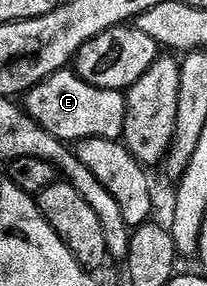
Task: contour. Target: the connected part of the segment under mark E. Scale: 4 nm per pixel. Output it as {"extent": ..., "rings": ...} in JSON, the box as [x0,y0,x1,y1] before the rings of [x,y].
{"extent":[22,69,126,144],"rings":[[[75,69],[58,70],[42,80],[26,94],[22,105],[33,120],[50,136],[69,144],[79,144],[87,138],[120,140],[126,124],[126,97],[121,91],[96,87],[81,78]]]}

